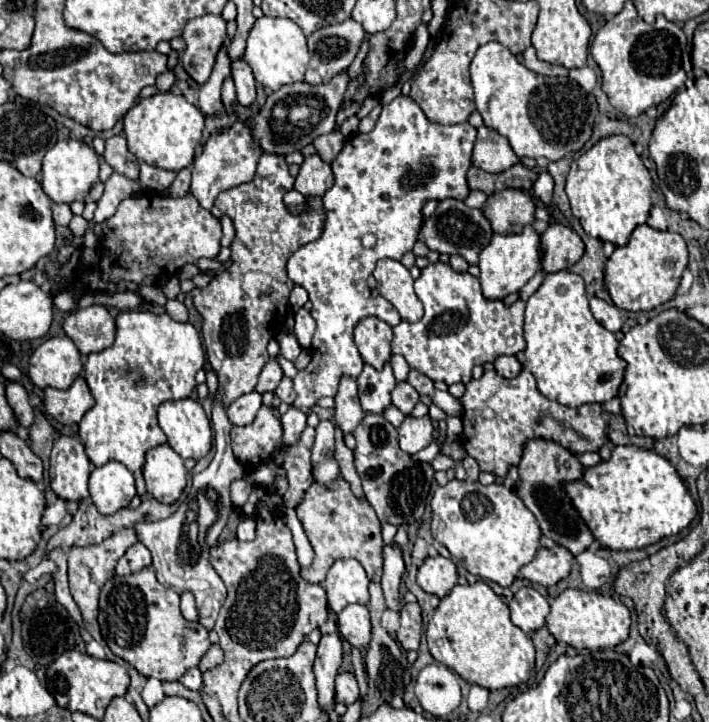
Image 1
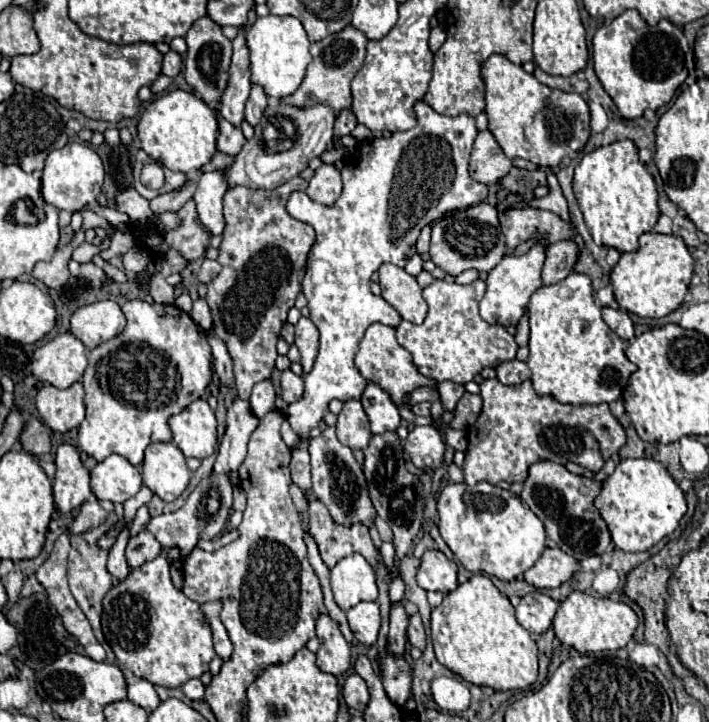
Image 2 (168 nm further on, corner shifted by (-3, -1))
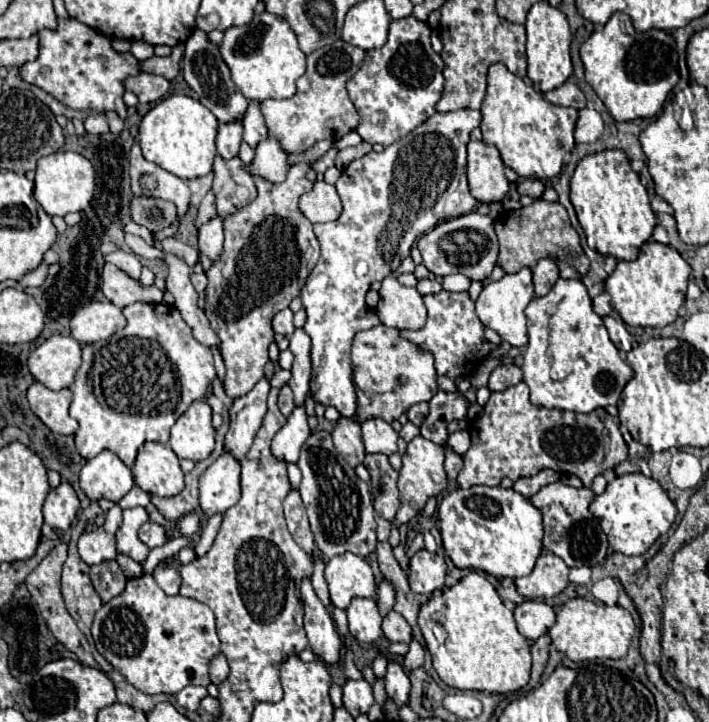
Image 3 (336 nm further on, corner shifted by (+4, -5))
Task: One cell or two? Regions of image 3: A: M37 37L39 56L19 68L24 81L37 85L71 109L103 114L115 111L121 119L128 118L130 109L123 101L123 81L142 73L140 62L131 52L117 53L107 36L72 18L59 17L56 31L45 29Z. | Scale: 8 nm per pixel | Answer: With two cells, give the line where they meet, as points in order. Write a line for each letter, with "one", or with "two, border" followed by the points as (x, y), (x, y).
A: one

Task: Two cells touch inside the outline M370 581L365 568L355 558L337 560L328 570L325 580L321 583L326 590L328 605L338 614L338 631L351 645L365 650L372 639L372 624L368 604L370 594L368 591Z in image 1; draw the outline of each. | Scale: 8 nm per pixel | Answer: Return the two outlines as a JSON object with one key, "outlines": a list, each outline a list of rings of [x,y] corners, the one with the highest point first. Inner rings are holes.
{"outlines":[[[[355,558],[337,560],[328,570],[325,580],[321,583],[326,590],[328,605],[339,614],[349,604],[368,606],[370,581],[365,568]]],[[[349,604],[338,614],[338,631],[351,645],[365,650],[372,639],[370,611],[363,604]]]]}

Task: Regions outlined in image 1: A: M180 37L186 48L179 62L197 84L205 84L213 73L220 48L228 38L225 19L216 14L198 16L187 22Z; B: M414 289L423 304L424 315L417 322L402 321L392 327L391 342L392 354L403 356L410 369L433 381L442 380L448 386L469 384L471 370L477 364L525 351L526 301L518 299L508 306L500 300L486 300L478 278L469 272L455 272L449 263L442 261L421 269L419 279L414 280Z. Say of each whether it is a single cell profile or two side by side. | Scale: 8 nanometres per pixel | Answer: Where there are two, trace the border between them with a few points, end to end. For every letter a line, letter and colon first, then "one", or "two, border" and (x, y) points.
A: one
B: one

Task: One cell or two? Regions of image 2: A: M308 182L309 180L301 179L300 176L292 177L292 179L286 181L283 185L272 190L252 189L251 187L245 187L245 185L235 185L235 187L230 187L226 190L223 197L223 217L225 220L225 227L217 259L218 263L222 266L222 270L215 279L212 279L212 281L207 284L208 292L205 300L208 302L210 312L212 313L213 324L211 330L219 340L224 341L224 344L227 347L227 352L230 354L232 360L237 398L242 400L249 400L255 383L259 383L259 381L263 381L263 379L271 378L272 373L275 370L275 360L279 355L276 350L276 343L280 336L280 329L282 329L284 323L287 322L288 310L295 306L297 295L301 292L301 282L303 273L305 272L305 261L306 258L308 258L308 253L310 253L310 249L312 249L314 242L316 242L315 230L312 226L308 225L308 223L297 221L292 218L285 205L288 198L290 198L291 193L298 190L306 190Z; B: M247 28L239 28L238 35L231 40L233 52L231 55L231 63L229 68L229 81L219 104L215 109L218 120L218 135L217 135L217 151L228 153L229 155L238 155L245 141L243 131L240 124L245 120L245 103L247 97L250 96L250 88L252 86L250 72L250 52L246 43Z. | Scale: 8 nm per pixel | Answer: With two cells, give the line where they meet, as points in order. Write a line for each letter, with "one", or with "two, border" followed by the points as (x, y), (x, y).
A: one
B: two, border (217, 108), (223, 116), (239, 128)

